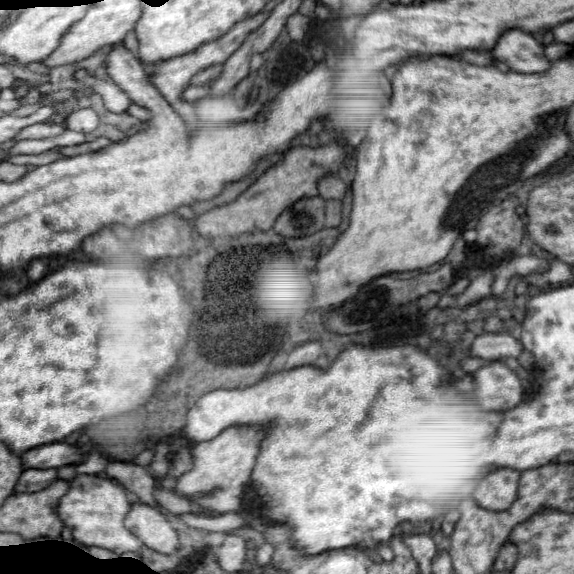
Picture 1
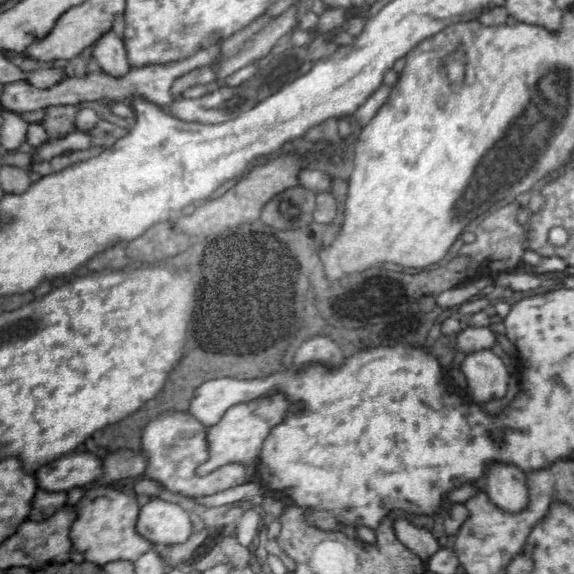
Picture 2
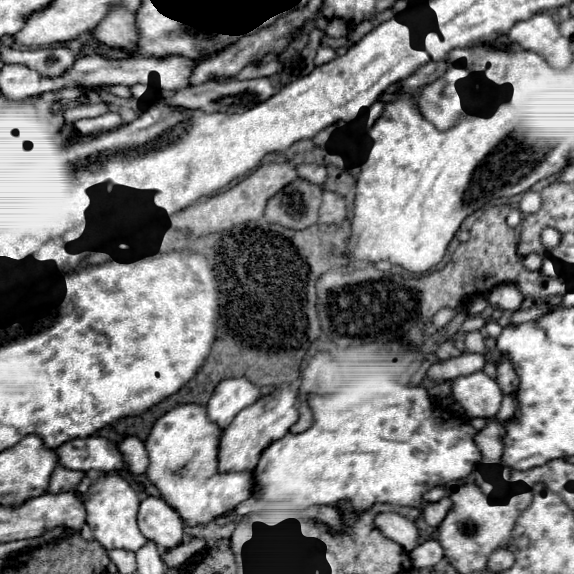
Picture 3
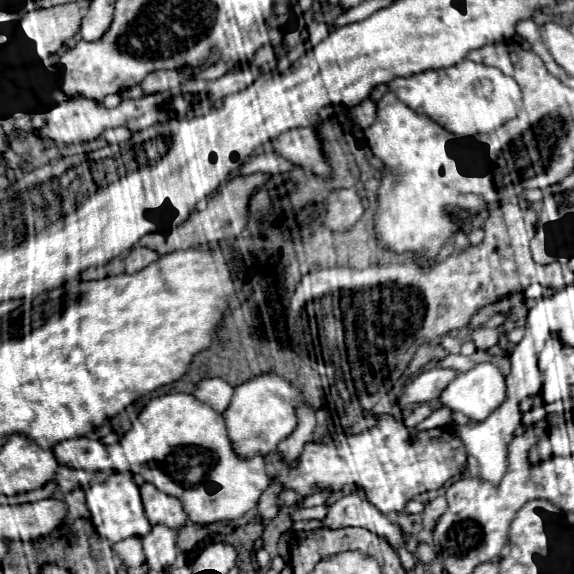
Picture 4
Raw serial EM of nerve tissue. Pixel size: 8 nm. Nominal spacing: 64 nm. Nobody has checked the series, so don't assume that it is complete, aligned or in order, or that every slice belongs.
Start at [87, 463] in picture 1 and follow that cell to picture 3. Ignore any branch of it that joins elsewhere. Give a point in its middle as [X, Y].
[137, 462]

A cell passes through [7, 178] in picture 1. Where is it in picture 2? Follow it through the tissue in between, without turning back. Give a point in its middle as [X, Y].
[14, 180]

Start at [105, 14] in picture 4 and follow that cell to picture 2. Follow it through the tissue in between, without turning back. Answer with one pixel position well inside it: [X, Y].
[111, 56]

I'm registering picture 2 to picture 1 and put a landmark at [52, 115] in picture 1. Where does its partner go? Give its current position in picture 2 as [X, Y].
[57, 115]

